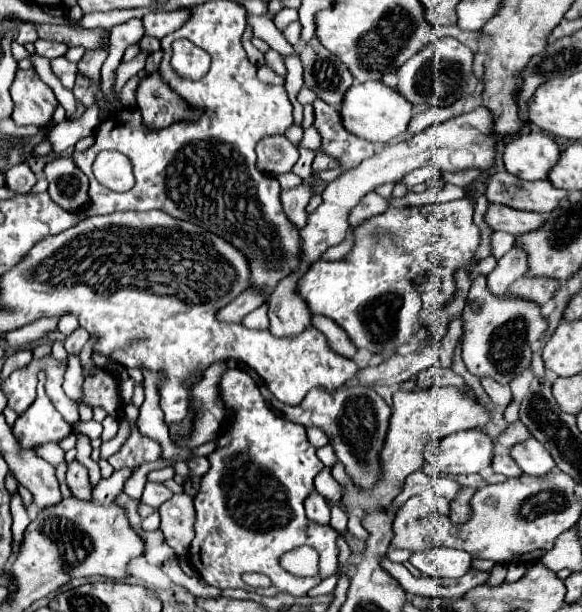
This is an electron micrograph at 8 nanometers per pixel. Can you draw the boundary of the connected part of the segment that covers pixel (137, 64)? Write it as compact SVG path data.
M139 53L133 61L129 61L129 63L121 63L121 65L117 67L117 85L115 85L117 91L121 91L123 83L127 83L127 79L131 79L133 75L137 75L137 73L145 67L145 59L147 59L147 55Z

